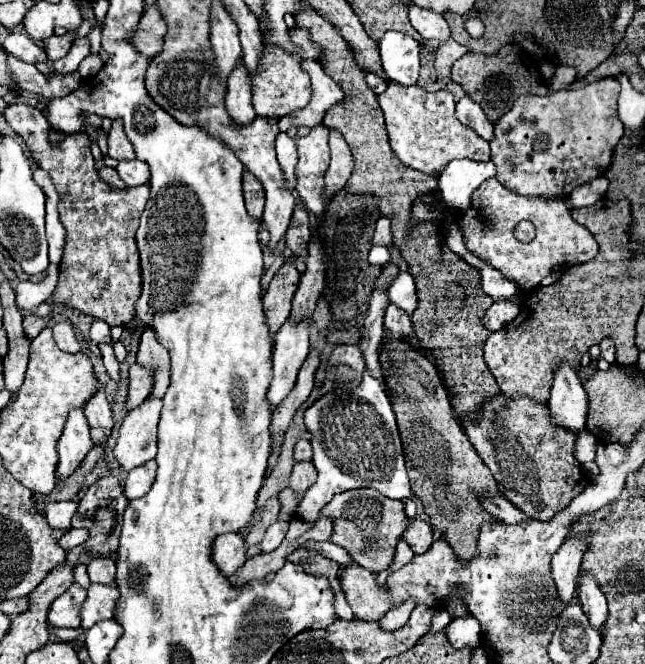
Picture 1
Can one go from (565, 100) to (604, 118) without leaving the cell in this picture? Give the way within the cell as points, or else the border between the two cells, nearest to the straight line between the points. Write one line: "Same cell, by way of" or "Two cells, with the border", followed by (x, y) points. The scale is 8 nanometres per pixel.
Same cell, by way of (585, 118)

